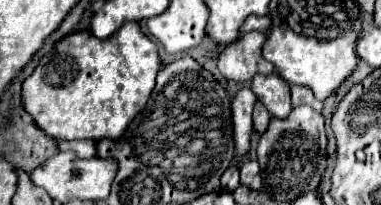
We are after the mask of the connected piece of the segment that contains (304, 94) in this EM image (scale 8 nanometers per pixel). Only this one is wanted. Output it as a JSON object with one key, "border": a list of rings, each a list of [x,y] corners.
{"border":[[[293,85],[291,87],[291,97],[293,97],[293,105],[311,105],[315,111],[321,111],[323,109],[323,103],[317,101],[313,97],[313,91],[309,87],[303,87],[303,85]]]}

